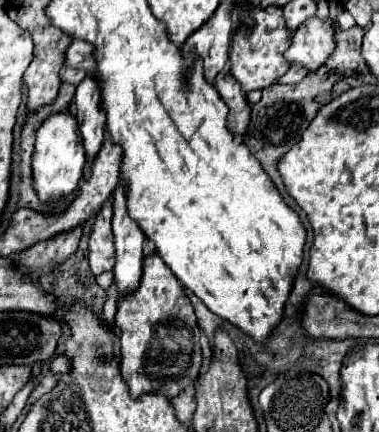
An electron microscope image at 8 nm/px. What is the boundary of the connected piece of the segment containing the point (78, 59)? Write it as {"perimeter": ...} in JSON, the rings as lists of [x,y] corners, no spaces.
{"perimeter":[[[73,41],[69,45],[69,49],[67,49],[65,65],[75,67],[75,69],[85,69],[85,71],[95,69],[93,51],[95,49],[91,49],[91,45],[87,45],[87,41]]]}

